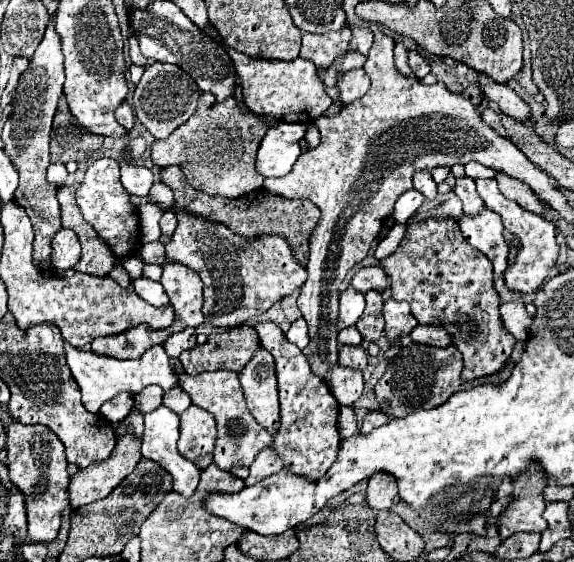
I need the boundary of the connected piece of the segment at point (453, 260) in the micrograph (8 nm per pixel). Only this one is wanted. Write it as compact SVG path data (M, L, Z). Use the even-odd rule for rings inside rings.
M427 218L407 224L399 248L383 258L381 266L393 280L393 298L407 300L419 324L437 324L451 334L453 344L461 350L465 360L461 374L465 382L497 374L505 368L515 338L501 324L499 294L493 286L491 262L485 254L467 244L457 220Z

